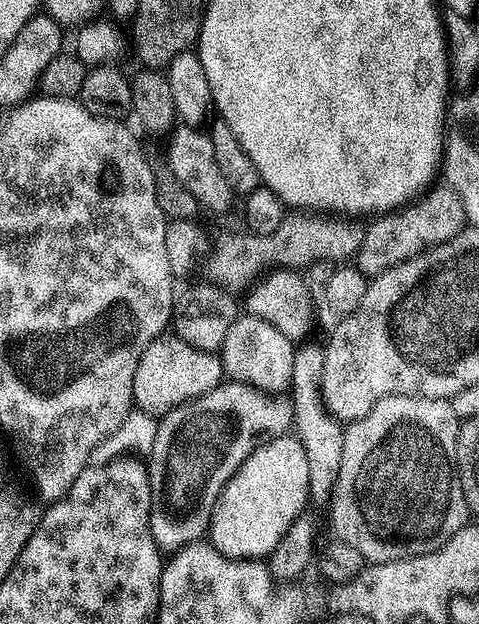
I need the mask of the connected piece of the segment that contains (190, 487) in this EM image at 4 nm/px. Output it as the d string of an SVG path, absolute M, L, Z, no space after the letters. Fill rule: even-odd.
M224 380L200 397L161 415L156 444L152 444L152 452L148 456L152 492L150 527L159 548L173 552L190 542L199 541L210 529L210 517L224 484L228 484L240 464L244 464L255 448L273 438L283 437L289 431L286 429L293 426L294 404L285 393L262 390L248 382L233 380Z

